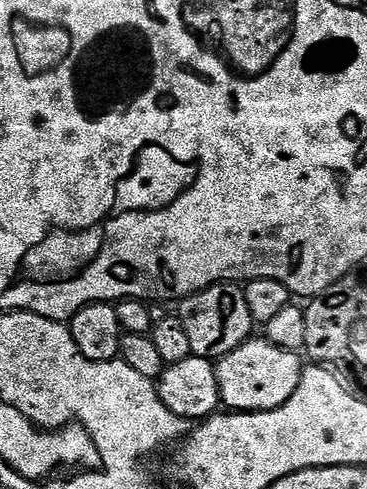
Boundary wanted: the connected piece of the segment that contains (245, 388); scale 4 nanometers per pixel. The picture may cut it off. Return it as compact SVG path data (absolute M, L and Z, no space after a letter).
M251 337L240 344L232 353L217 360L218 397L226 403L231 412L271 411L282 407L292 393L296 393L296 385L300 385L300 377L304 370L303 356L297 351L280 349L280 345L268 342L265 337Z

